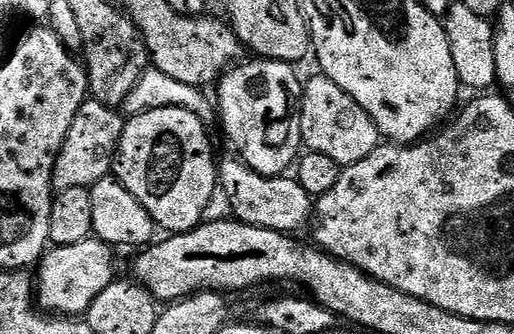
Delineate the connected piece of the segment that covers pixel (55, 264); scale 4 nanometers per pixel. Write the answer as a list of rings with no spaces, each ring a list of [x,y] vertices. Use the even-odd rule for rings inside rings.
[[[95,236],[79,244],[46,249],[35,267],[35,298],[40,309],[57,316],[84,315],[91,308],[95,296],[99,296],[103,288],[115,281],[113,269],[117,262],[113,259],[113,254],[114,247]]]

